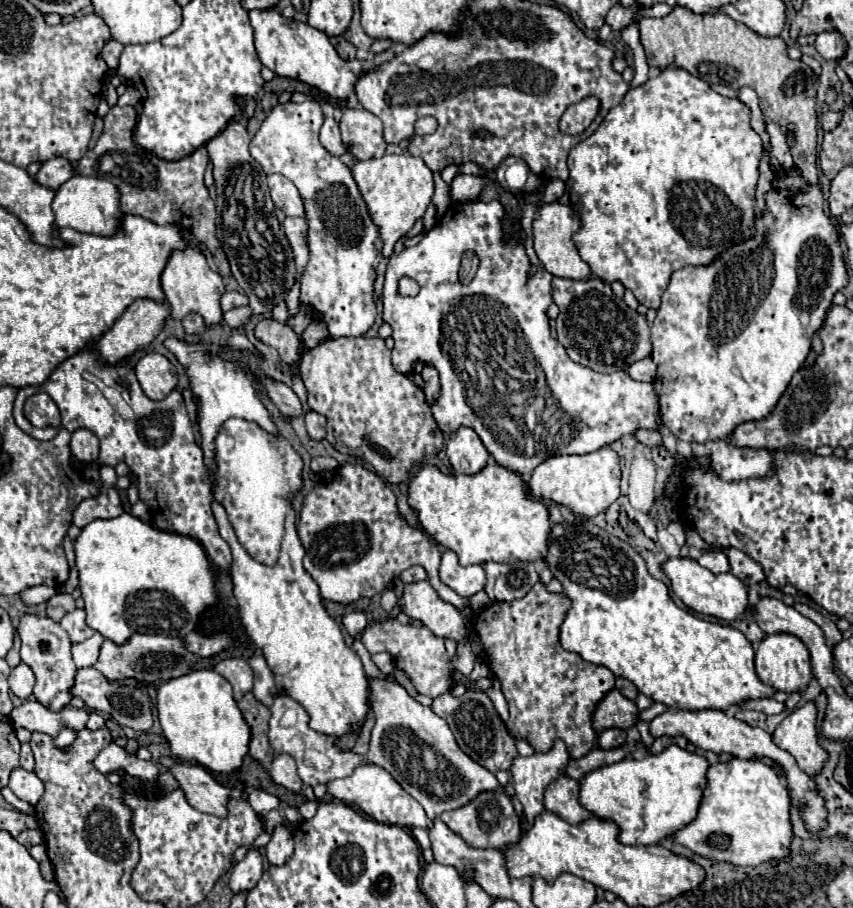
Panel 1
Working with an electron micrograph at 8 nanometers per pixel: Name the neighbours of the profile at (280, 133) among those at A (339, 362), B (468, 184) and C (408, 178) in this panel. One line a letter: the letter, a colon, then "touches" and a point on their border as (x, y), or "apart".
A: touches (345, 336)
B: apart
C: touches (378, 231)

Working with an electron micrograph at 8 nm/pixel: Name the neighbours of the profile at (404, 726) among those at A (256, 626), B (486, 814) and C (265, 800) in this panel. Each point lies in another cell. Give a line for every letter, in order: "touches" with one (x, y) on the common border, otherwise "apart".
A: touches (371, 694)
B: touches (470, 800)
C: apart

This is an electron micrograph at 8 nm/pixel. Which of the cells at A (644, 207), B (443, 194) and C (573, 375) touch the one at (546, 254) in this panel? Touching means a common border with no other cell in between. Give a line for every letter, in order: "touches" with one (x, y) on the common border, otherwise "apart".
A: touches (573, 241)
B: apart
C: touches (547, 271)

